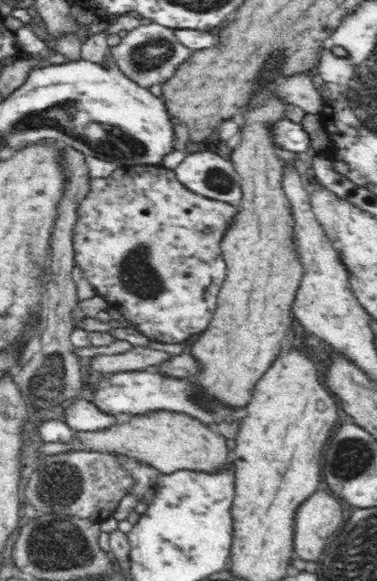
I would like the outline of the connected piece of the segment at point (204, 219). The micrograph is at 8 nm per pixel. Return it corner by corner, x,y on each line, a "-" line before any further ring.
142,165
136,167
120,167
117,168
110,178
90,180
91,189
84,200
78,204
78,220
74,226
73,234
73,251
76,265
83,272
83,277
93,286
95,292
102,296
105,301
116,309
124,318
133,324
133,327
144,334
147,341
155,341
166,344
180,344
194,336
200,334
208,328
210,320
214,316
217,308
216,298
224,280
226,278
227,267
223,260
222,249
220,248
220,240
224,238
226,228
232,224
232,220
236,218
236,204
228,204
218,200
211,200
204,196
200,196
191,192
190,189
184,187
178,182
178,177
174,173
174,169
168,170
166,167
156,165

